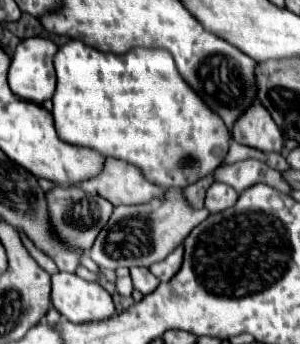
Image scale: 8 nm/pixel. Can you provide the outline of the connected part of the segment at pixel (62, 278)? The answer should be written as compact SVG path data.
M59 272L51 278L53 306L69 322L101 322L117 314L111 294L97 282L87 282L75 274Z

